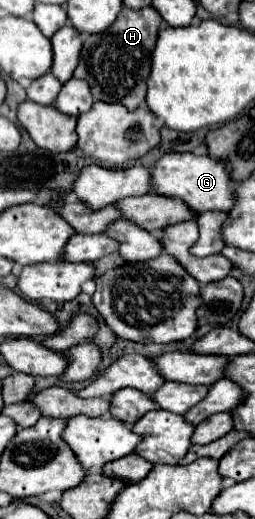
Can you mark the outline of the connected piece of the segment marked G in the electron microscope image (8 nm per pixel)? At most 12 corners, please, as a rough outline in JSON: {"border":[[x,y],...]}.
{"border":[[166,153],[150,193],[196,215],[232,207],[222,159]]}

